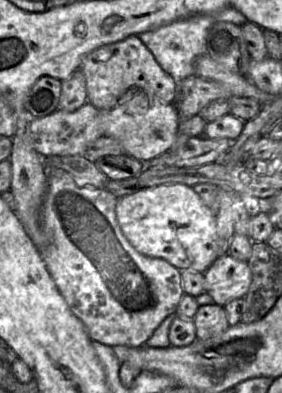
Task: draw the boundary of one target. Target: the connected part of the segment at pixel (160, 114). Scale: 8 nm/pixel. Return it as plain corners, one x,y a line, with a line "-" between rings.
131,87
110,109
99,110
103,136
118,140
127,155
150,163
167,153
177,139
182,118
173,104
161,101
153,92
141,87

